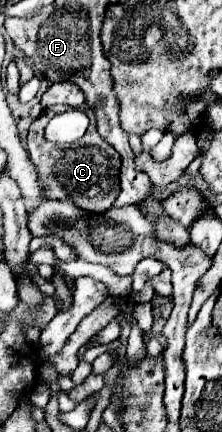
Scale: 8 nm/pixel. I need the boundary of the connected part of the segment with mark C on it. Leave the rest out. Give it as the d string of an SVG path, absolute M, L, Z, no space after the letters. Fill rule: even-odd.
M54 106L54 108L46 108L42 112L42 116L30 126L30 136L28 136L28 152L30 152L30 160L38 172L38 182L42 184L42 188L46 188L44 196L48 198L72 198L74 204L78 204L80 208L86 208L86 212L104 212L106 208L110 208L118 196L118 172L120 172L120 156L118 152L114 152L114 148L110 148L110 144L106 144L104 148L104 140L98 136L96 132L96 124L94 124L94 112L90 114L90 126L84 134L84 138L80 138L78 142L70 144L68 148L60 148L60 144L56 146L54 142L48 142L42 134L44 126L48 124L48 120L52 118L52 114L60 114L64 110L70 110L68 106Z

